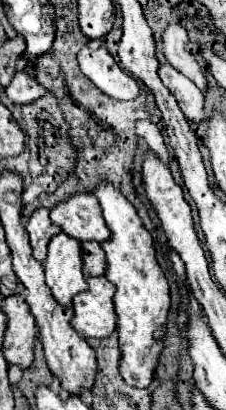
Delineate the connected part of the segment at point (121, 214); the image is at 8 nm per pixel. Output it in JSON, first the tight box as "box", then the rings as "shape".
{"box":[92,179,170,389],"shape":[[[98,179],[92,191],[100,205],[102,217],[112,231],[110,239],[102,243],[106,253],[106,279],[116,285],[114,307],[118,317],[118,339],[120,339],[120,375],[122,379],[138,389],[144,389],[152,381],[158,355],[162,351],[162,337],[166,333],[166,315],[170,309],[170,287],[156,261],[152,235],[142,225],[132,203],[110,183],[110,179]]]}

